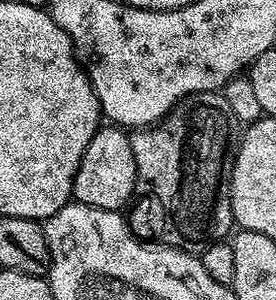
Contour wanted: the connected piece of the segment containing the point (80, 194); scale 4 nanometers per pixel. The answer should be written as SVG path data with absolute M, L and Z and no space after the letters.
M100 126L93 134L93 142L85 146L81 166L77 166L74 199L97 210L118 212L126 209L126 204L130 202L131 196L133 200L136 192L137 181L130 135L118 126Z

